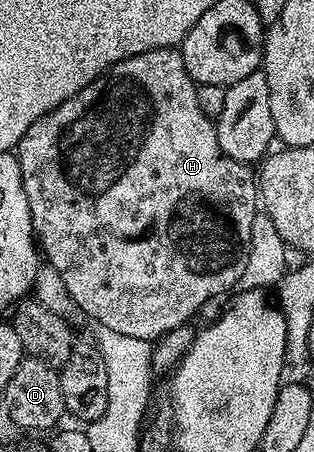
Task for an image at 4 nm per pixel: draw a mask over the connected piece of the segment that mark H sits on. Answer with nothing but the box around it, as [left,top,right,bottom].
[18,46,258,343]

